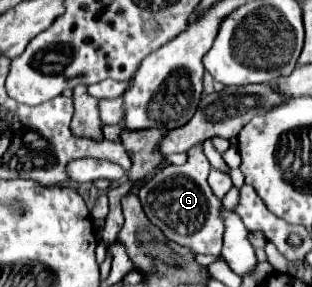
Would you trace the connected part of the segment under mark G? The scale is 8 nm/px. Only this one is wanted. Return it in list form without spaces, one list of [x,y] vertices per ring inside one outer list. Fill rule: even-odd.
[[[199,145],[189,151],[185,165],[163,169],[153,179],[149,179],[139,189],[139,199],[147,219],[157,225],[169,241],[175,241],[193,253],[219,257],[223,243],[223,221],[219,217],[219,199],[207,185],[209,169],[211,165],[203,155],[203,147]]]

